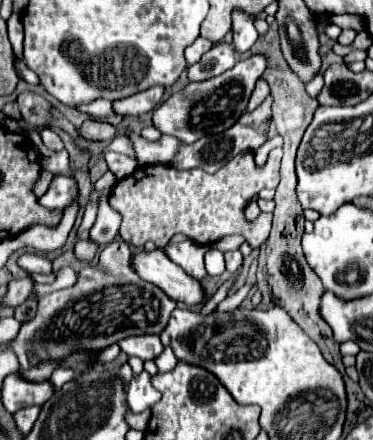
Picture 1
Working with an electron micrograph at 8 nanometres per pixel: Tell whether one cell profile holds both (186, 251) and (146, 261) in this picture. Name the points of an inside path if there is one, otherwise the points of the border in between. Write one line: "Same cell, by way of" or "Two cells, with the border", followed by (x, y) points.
Two cells, with the border (166, 251), (167, 256), (175, 264), (181, 266), (195, 280), (201, 281)

